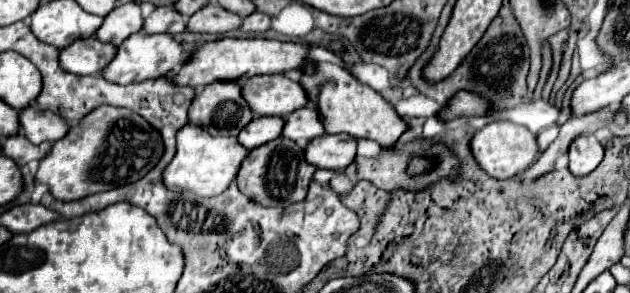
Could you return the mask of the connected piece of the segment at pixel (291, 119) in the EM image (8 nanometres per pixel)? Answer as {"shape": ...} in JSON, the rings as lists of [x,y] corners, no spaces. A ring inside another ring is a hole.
{"shape":[[[302,108],[286,116],[286,126],[282,136],[296,140],[300,148],[304,148],[308,140],[324,136],[324,134],[326,134],[324,124],[320,124],[320,114],[314,108]]]}

